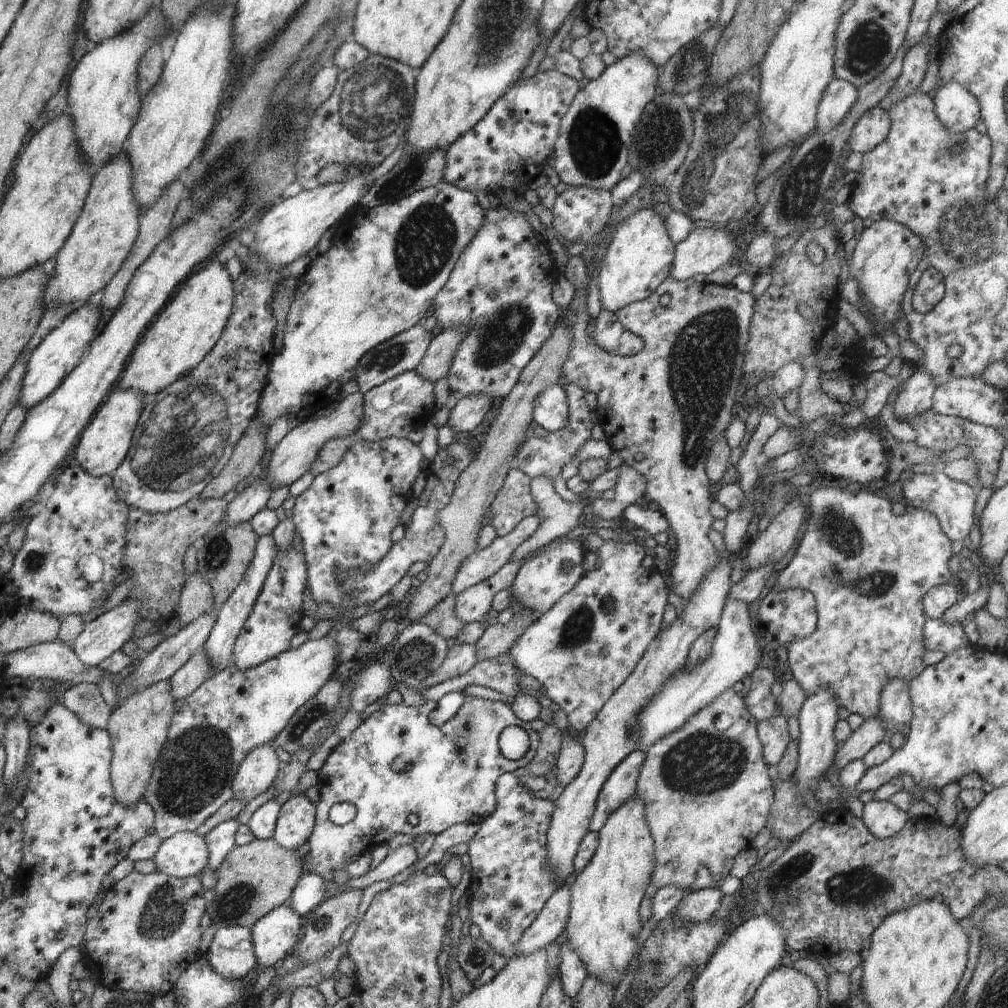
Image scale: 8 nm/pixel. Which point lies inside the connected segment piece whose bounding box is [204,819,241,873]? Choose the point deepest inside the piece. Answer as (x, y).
(221, 840)

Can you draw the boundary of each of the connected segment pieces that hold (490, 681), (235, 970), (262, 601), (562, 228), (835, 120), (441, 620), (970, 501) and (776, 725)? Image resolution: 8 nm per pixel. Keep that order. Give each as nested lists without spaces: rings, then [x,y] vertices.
[[[502,654],[497,658],[480,660],[466,674],[450,678],[441,684],[430,686],[430,688],[424,688],[417,693],[425,698],[426,702],[438,703],[447,694],[464,691],[467,686],[473,684],[496,690],[496,692],[512,698],[516,697],[520,690],[520,686],[518,686],[520,676],[523,674],[516,670],[510,656]]]
[[[246,926],[222,927],[212,938],[207,960],[225,980],[244,978],[258,966],[250,930]]]
[[[292,544],[286,550],[278,550],[276,547],[276,556],[274,556],[274,564],[270,568],[265,584],[248,616],[248,620],[233,648],[234,667],[238,670],[247,670],[256,668],[268,660],[272,660],[282,652],[291,649],[291,640],[295,634],[300,632],[301,620],[305,616],[302,604],[304,592],[307,586],[307,570],[306,558],[304,554]]]
[[[566,186],[562,194],[557,194],[552,214],[554,215],[553,228],[559,236],[568,242],[582,244],[596,237],[608,223],[613,202],[611,192],[604,188],[590,188],[590,186]]]
[[[834,77],[828,84],[820,106],[818,106],[814,132],[830,132],[848,115],[857,98],[858,90],[856,86]]]
[[[451,591],[440,604],[436,604],[424,618],[420,618],[418,623],[426,624],[430,626],[432,630],[438,632],[442,638],[452,640],[456,638],[462,628],[464,628],[464,622],[458,620],[456,616],[456,595]]]
[[[937,469],[932,474],[913,474],[913,477],[902,482],[902,491],[904,501],[909,508],[920,508],[926,510],[926,512],[932,512],[938,518],[944,534],[953,542],[963,542],[967,536],[970,536],[975,520],[977,489],[968,486],[966,483],[951,480],[940,469]]]
[[[779,713],[769,720],[757,722],[757,734],[762,744],[764,761],[768,767],[779,764],[791,740],[786,719]]]

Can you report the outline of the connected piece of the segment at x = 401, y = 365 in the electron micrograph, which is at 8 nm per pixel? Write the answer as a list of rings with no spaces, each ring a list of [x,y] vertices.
[[[421,322],[417,326],[410,328],[410,330],[382,342],[379,346],[374,346],[368,354],[364,354],[358,360],[358,368],[355,370],[354,379],[358,382],[361,395],[363,396],[372,388],[385,384],[399,375],[415,371],[422,362],[422,358],[426,355],[433,338],[432,332],[427,330],[424,322]]]

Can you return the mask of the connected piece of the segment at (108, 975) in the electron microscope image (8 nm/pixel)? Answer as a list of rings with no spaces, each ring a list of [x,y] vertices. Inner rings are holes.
[[[133,871],[107,889],[100,906],[89,915],[83,934],[84,954],[88,954],[93,978],[112,991],[145,993],[153,998],[173,992],[178,980],[199,959],[201,919],[205,914],[205,888],[199,876],[174,878],[162,872],[140,874]]]

